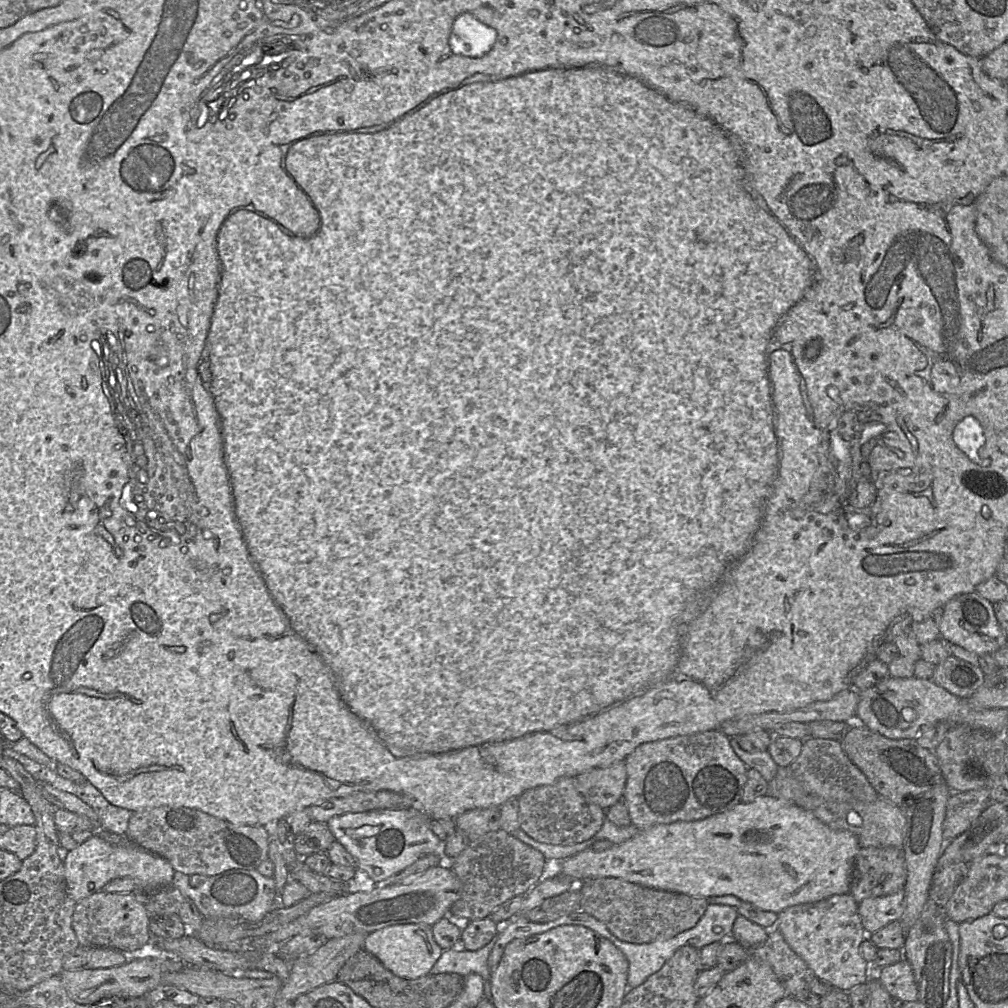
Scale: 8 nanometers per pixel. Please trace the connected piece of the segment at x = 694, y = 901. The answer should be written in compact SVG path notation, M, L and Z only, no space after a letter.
M617 878L586 880L579 890L580 910L602 922L619 940L633 944L668 940L691 929L709 905L707 898L647 888Z

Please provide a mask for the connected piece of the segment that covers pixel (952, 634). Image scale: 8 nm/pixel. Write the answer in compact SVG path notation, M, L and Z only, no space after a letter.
M976 591L957 595L945 603L939 631L939 638L970 652L993 654L1007 643L996 618L993 604Z

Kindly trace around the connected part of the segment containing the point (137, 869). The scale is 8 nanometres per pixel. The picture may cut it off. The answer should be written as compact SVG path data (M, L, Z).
M96 833L70 850L63 864L66 892L76 903L101 891L108 882L122 877L132 878L139 893L150 893L170 886L175 872L167 859L141 848L130 840L128 843L116 845L105 841Z

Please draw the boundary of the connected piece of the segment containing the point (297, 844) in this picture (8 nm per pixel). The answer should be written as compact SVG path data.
M312 821L295 836L294 848L296 853L303 858L314 853L326 853L335 840L326 823Z

